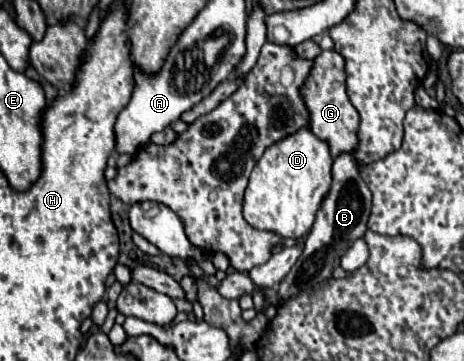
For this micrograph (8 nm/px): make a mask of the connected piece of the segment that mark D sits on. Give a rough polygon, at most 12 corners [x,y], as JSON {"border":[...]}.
{"border":[[308,128],[272,144],[244,196],[250,226],[300,240],[332,184]]}

